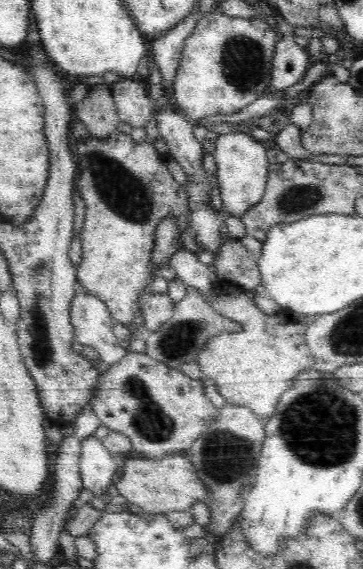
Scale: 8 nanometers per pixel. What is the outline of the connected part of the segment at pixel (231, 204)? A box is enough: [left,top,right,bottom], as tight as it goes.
[212,133,270,217]

